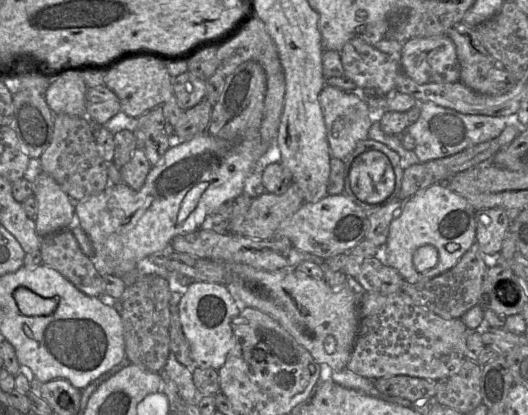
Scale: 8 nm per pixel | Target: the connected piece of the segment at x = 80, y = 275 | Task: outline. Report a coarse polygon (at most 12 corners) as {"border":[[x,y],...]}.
{"border":[[70,229],[41,238],[42,264],[87,296],[105,294],[102,275]]}

